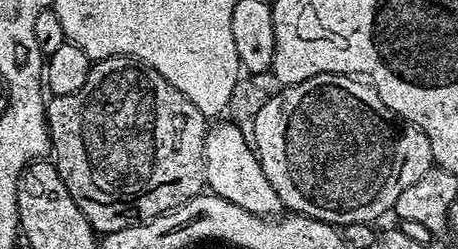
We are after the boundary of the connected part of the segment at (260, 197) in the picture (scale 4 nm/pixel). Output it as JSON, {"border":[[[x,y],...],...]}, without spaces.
{"border":[[[234,121],[218,123],[206,132],[204,157],[206,158],[206,187],[211,192],[228,201],[232,205],[240,205],[250,213],[257,215],[277,216],[283,210],[276,189],[272,189],[272,181],[264,177],[264,169],[260,165],[257,154],[248,135]]]}

